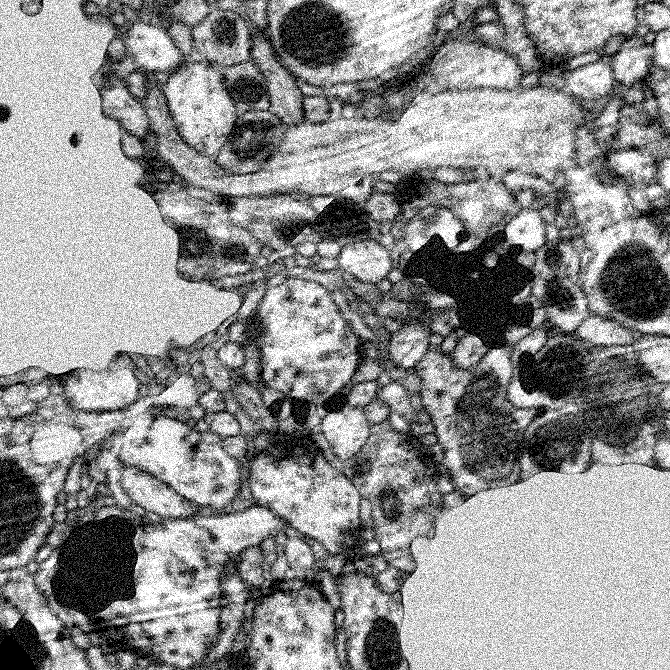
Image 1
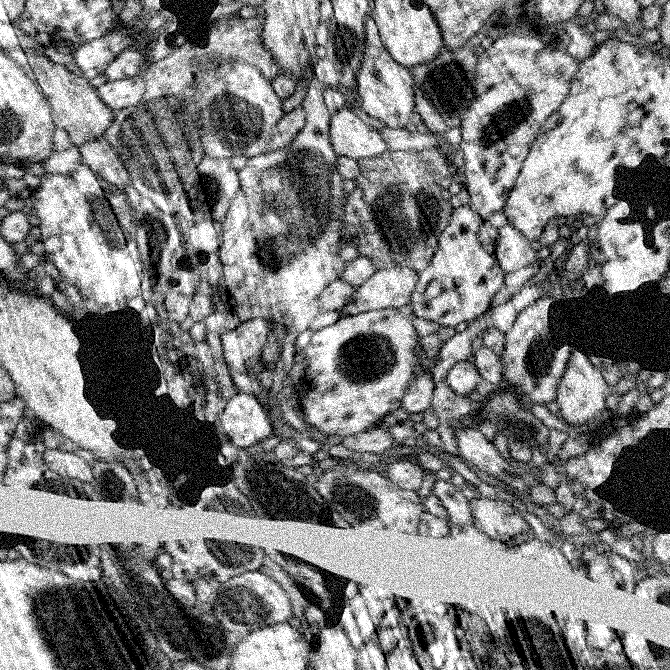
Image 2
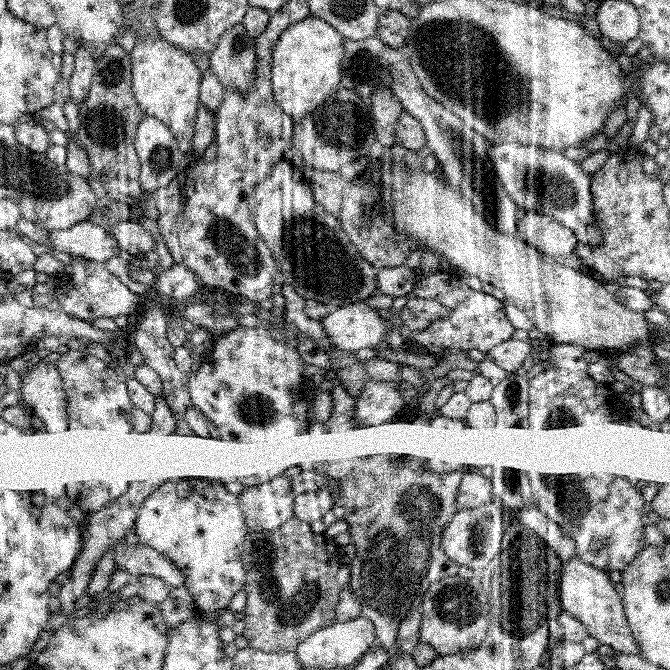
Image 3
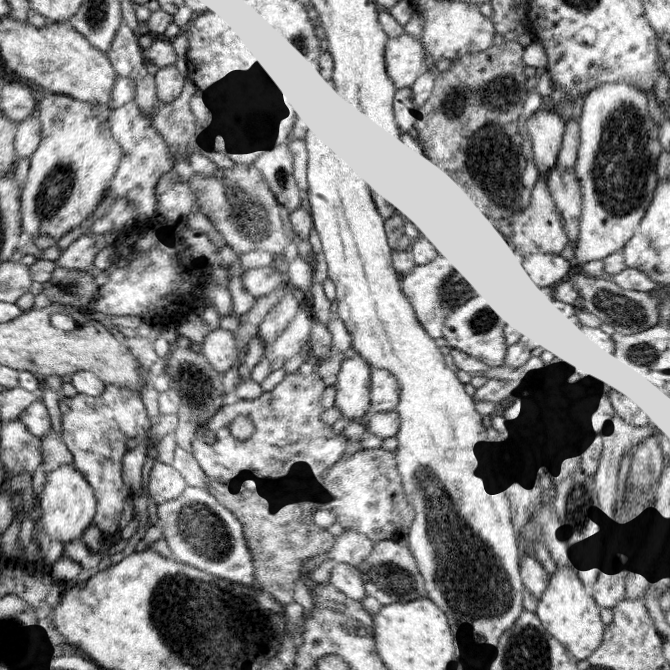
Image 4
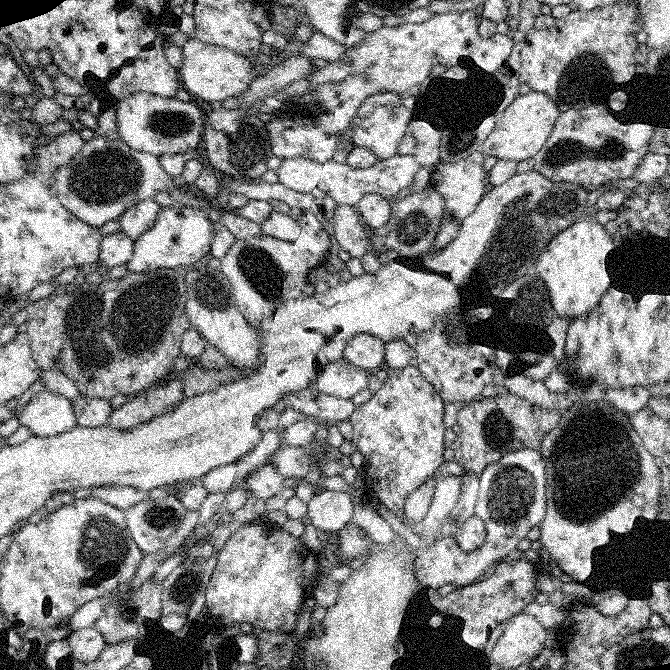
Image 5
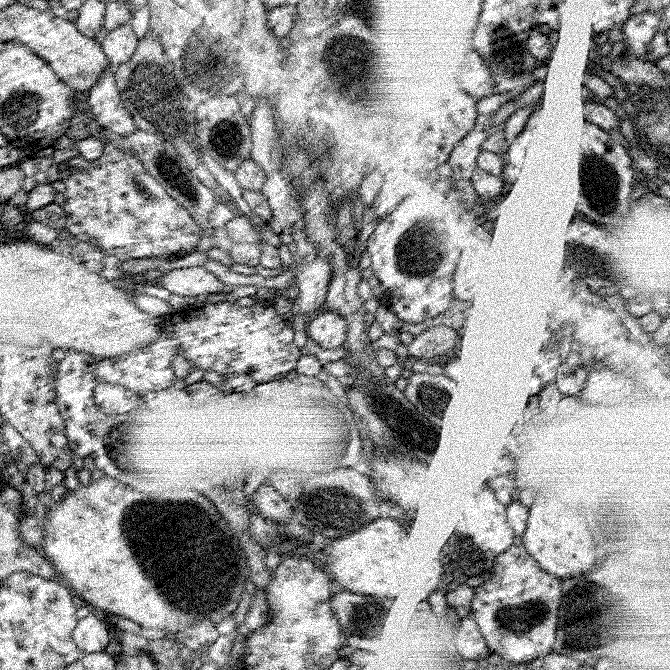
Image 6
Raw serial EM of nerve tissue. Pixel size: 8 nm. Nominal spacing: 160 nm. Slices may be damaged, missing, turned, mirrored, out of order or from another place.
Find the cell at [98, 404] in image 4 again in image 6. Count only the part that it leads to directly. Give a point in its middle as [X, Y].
[22, 380]

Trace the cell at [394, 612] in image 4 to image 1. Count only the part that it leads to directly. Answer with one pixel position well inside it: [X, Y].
[200, 105]

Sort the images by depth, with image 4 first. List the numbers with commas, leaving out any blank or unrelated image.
4, 5, 6, 2, 3, 1

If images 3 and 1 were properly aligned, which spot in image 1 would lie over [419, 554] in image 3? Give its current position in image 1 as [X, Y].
[499, 416]

